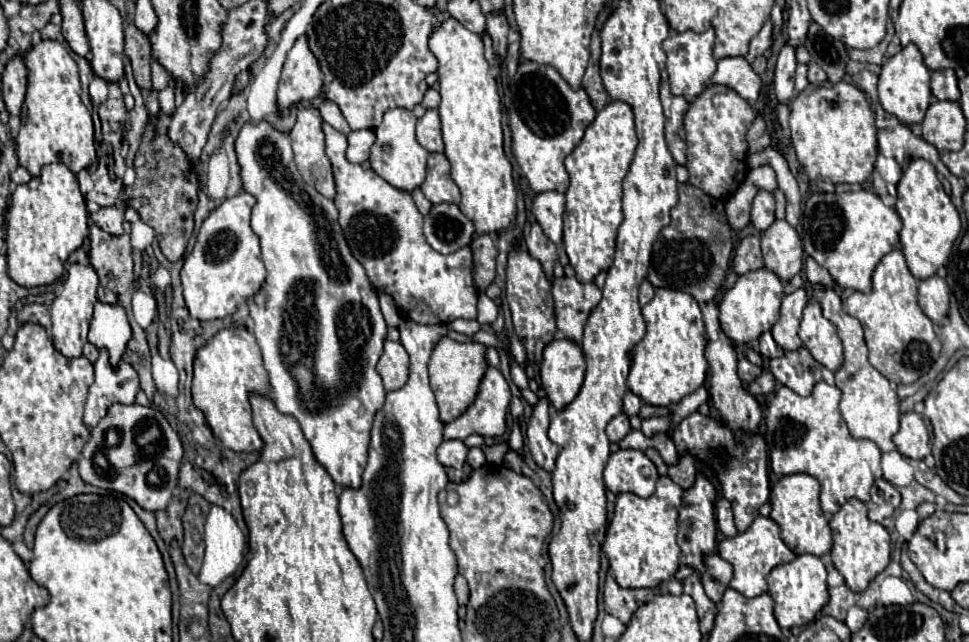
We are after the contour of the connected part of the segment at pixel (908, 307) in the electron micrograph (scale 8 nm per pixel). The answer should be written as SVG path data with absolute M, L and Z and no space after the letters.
M893 250L877 264L871 294L851 292L843 302L843 310L849 316L855 316L865 330L869 362L895 384L913 384L931 368L941 352L941 342L933 330L933 322L917 304L917 286L919 280L909 272L901 250Z

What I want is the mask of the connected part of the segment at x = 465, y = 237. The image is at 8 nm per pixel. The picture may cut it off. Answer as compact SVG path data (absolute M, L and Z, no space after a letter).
M435 204L425 216L423 236L437 252L451 254L471 244L473 222L469 222L457 204Z

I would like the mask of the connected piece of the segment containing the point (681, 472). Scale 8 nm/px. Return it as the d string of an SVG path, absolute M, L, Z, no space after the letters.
M679 456L677 466L669 466L669 478L681 488L689 490L695 484L695 460L691 456Z

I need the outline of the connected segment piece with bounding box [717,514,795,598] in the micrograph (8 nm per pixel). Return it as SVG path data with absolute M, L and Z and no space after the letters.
M761 514L753 520L753 524L745 532L739 532L733 538L721 540L717 548L719 548L719 556L733 566L733 578L729 586L747 598L755 598L767 592L765 578L777 564L795 560L795 554L785 546L785 542L779 536L779 526L771 518L765 518Z

